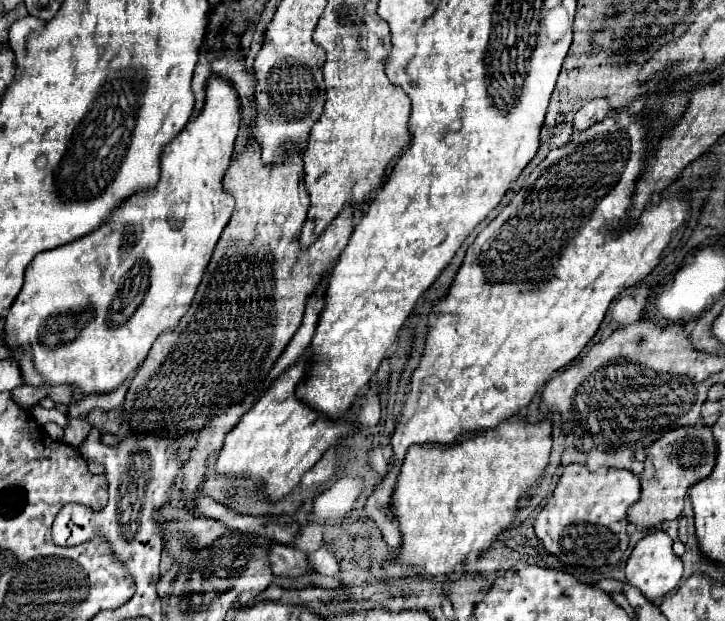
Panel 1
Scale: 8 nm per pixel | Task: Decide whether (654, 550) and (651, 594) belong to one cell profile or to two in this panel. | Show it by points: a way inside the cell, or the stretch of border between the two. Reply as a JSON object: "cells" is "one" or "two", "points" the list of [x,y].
{"cells":"one","points":[[656,571]]}

